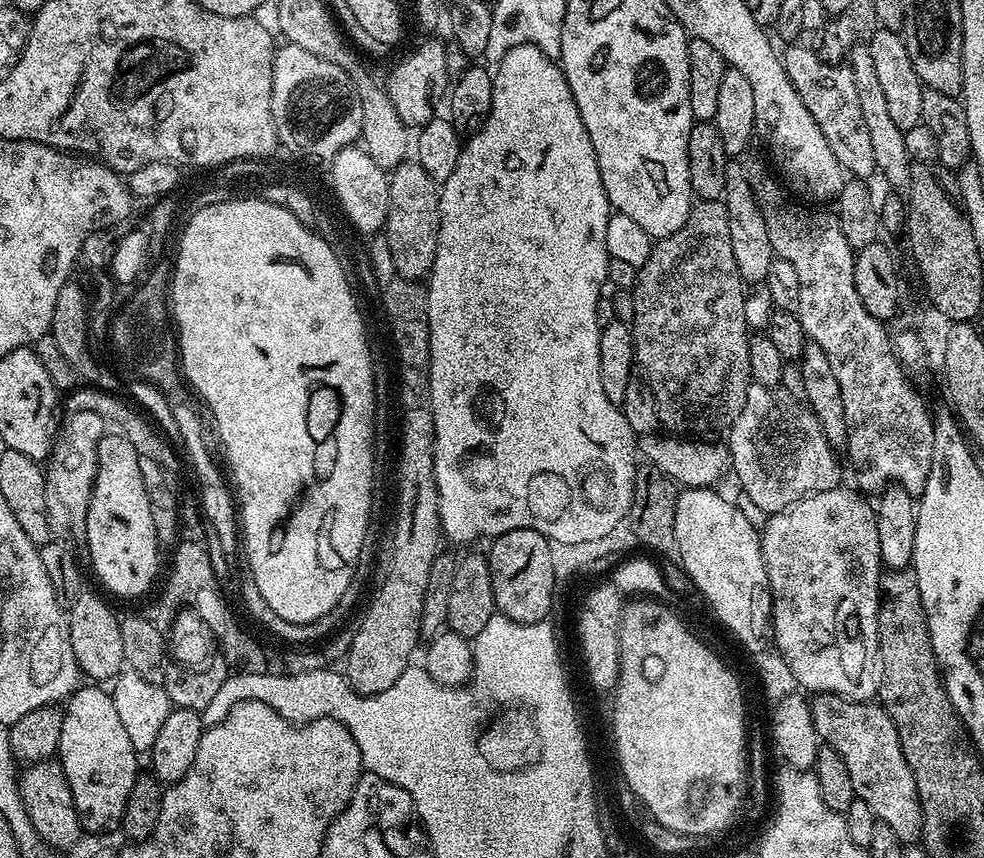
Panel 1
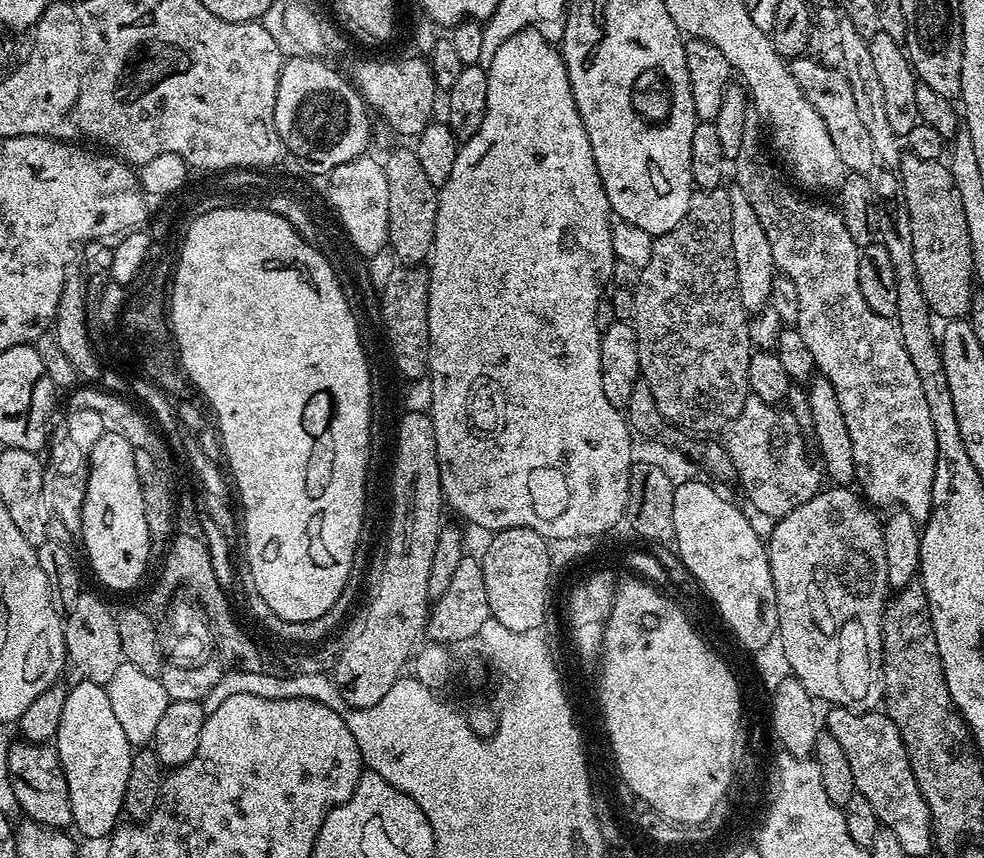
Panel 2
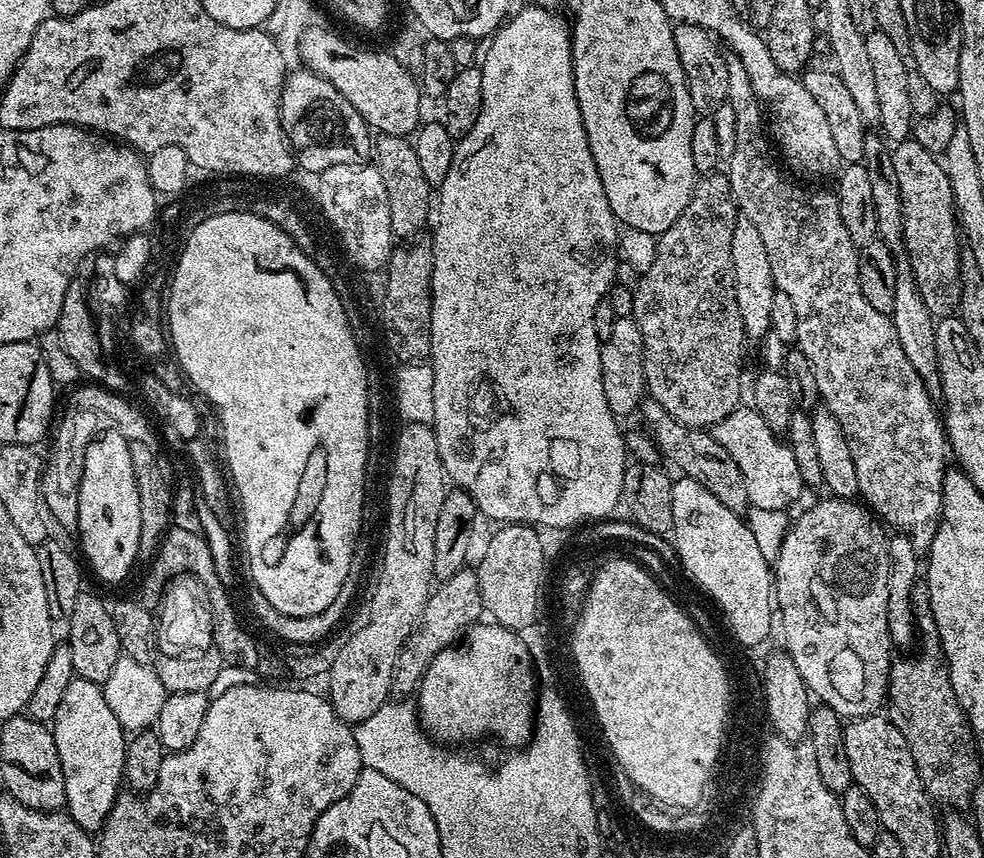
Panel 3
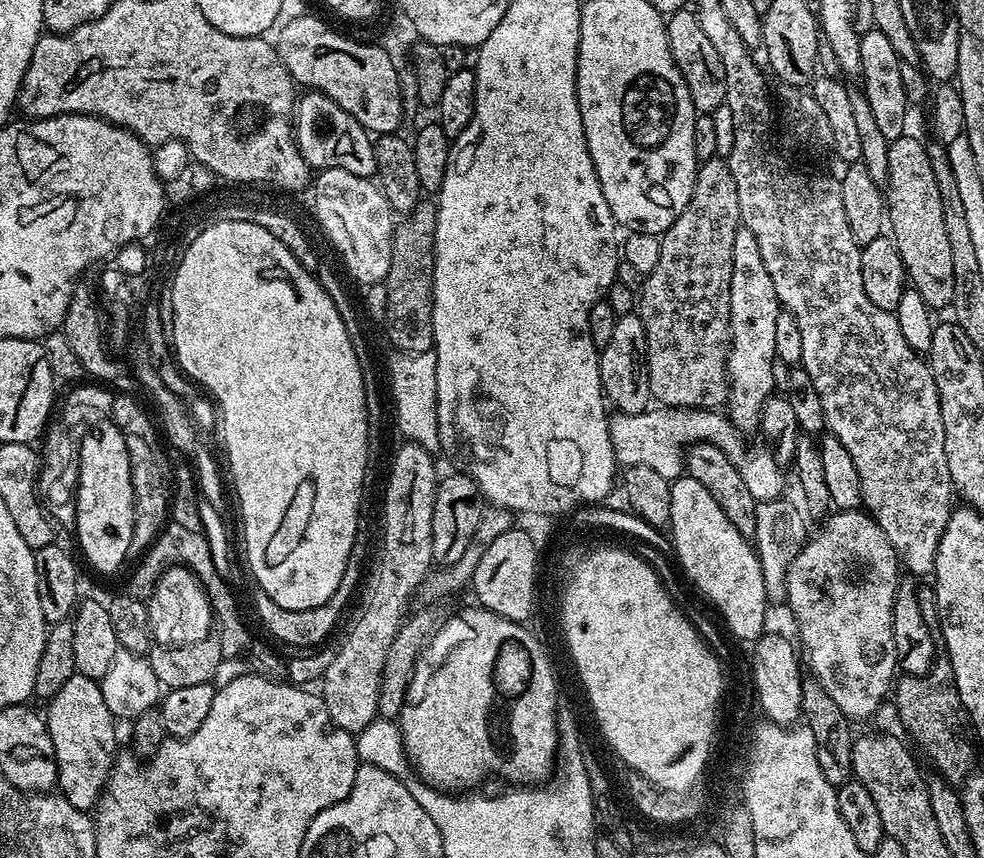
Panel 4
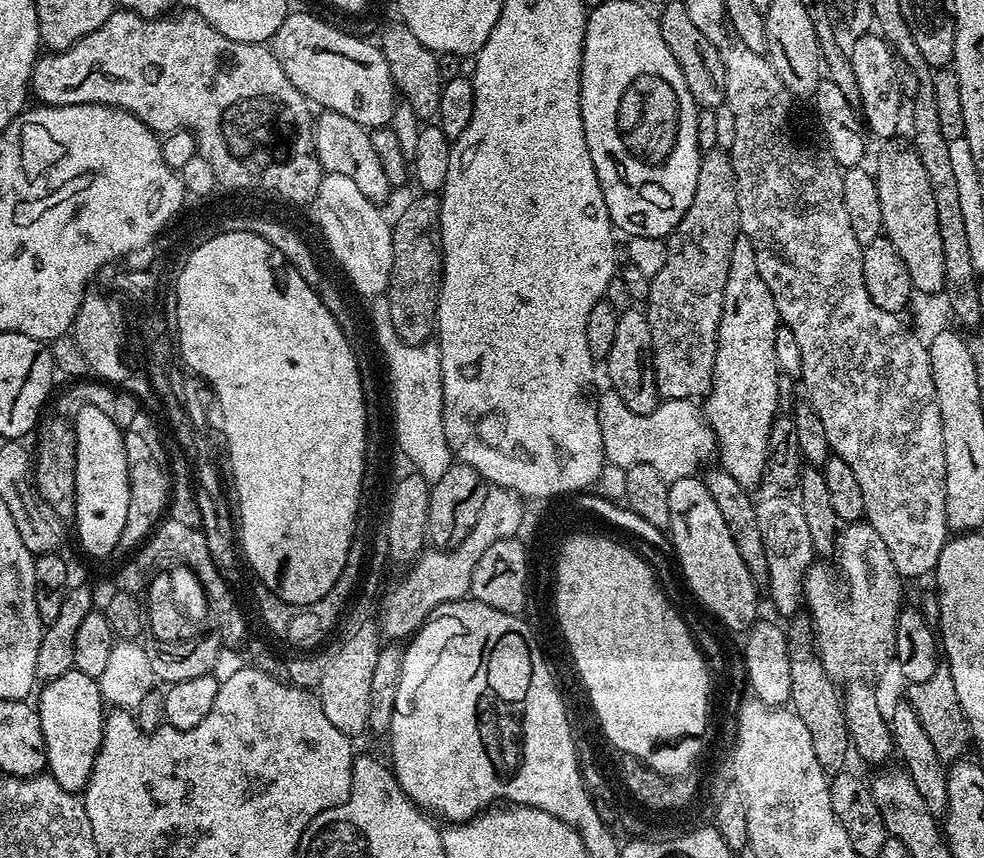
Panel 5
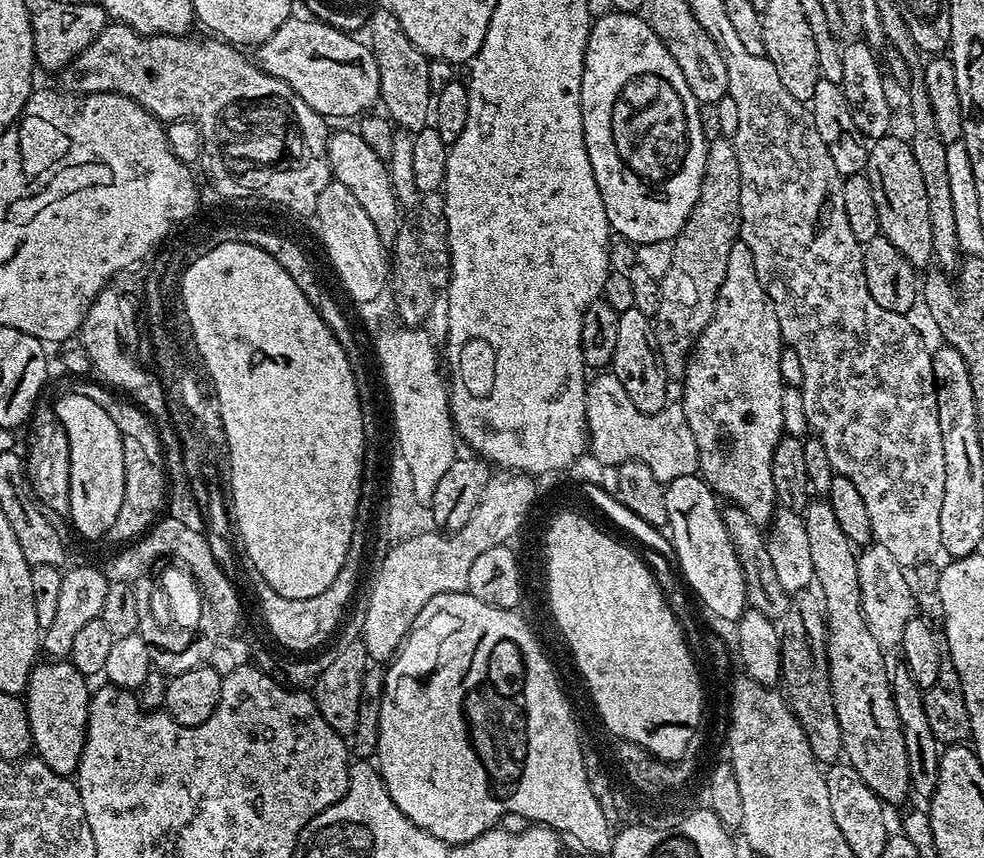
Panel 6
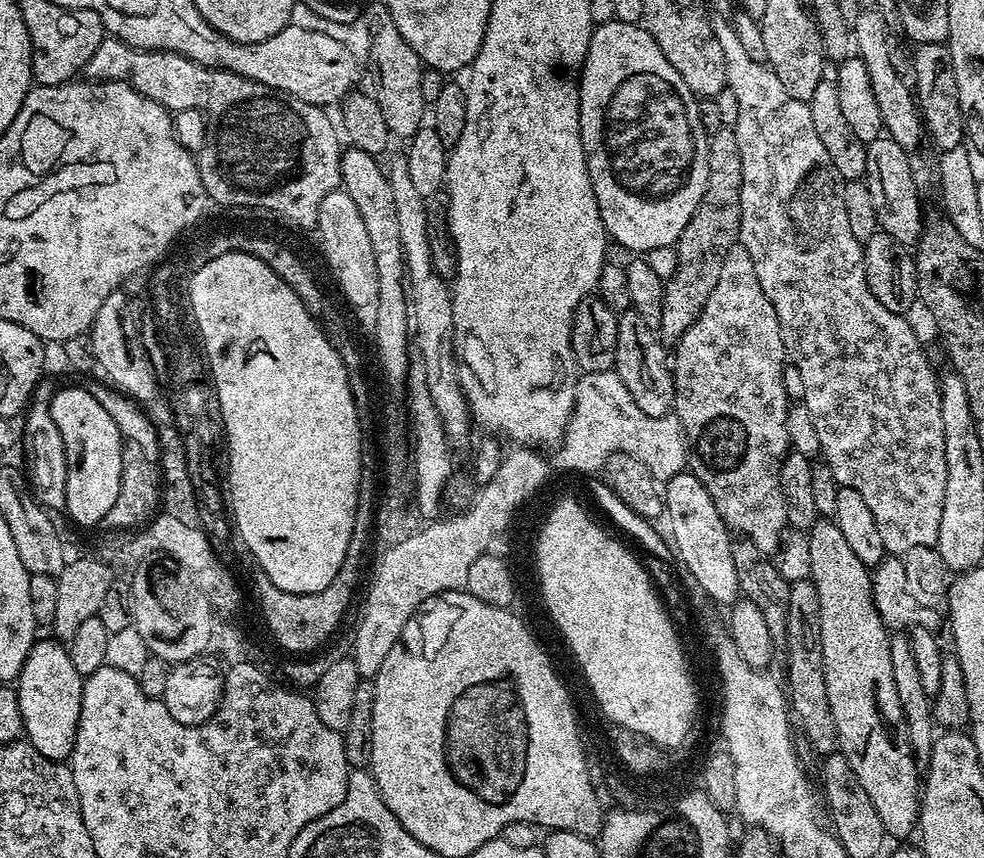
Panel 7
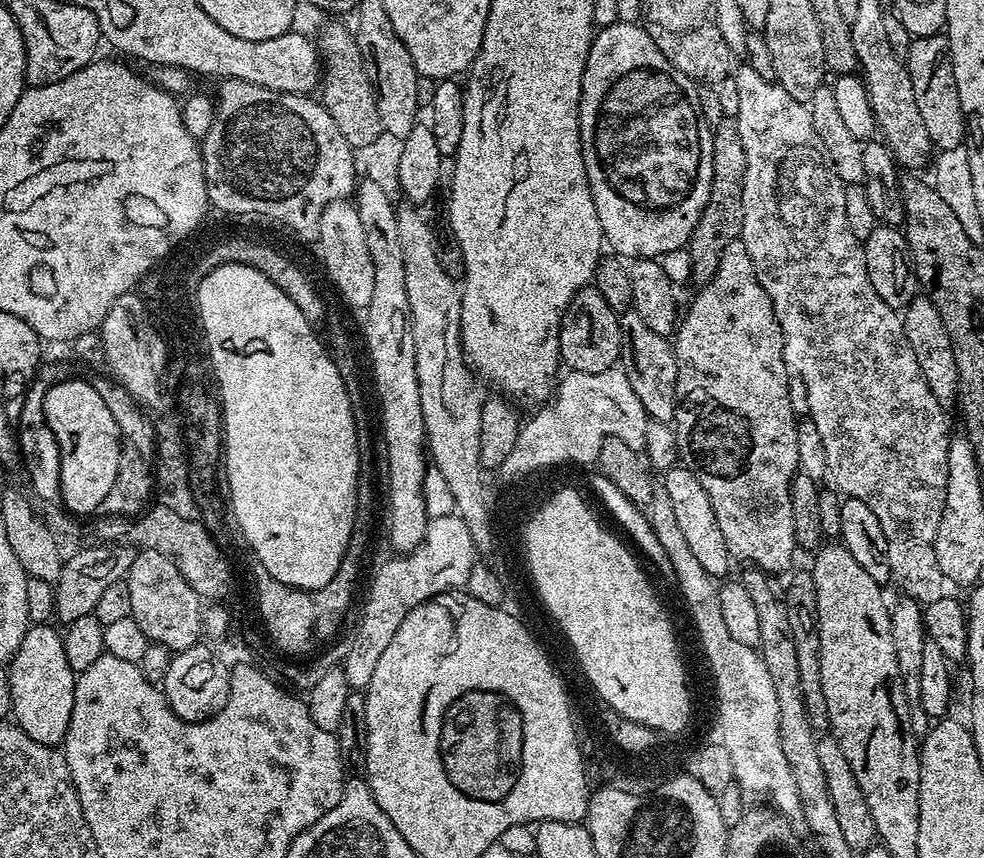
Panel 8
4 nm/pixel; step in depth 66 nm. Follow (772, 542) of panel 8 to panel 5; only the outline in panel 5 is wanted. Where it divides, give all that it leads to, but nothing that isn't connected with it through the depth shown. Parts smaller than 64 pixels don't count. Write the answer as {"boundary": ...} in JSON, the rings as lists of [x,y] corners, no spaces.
{"boundary":[[[741,234],[736,237],[734,250],[730,253],[730,274],[726,274],[722,318],[716,335],[712,388],[707,396],[703,397],[702,411],[710,430],[716,436],[715,451],[718,456],[720,454],[719,467],[749,490],[755,489],[754,486],[760,479],[765,479],[768,435],[780,408],[778,390],[782,386],[782,373],[774,354],[774,334],[780,327],[782,321],[774,306],[774,294],[770,294],[766,282],[762,282],[762,274],[758,274],[758,258],[754,258],[754,246],[750,246],[750,238]]]}

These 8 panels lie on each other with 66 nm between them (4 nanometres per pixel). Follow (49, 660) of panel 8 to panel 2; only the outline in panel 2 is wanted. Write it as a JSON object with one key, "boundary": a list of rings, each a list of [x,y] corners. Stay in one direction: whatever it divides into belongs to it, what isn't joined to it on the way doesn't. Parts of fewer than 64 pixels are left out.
{"boundary":[[[83,678],[77,679],[75,682],[77,683],[76,685],[71,685],[71,687],[68,688],[66,702],[62,706],[62,722],[58,722],[58,734],[54,741],[54,747],[58,754],[58,758],[62,762],[62,770],[66,774],[66,782],[68,783],[68,789],[70,790],[70,806],[72,807],[72,824],[74,825],[74,828],[77,828],[77,830],[88,840],[102,839],[101,841],[103,841],[105,838],[111,837],[112,833],[116,831],[118,825],[121,823],[134,749],[130,741],[126,738],[126,733],[123,732],[122,725],[119,724],[118,718],[114,714],[114,709],[110,706],[107,687],[103,684],[95,684],[94,682],[90,682]]]}

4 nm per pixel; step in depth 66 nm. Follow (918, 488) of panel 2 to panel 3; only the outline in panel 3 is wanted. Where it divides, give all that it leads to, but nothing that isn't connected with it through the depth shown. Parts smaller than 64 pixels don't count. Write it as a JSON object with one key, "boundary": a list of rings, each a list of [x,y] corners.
{"boundary":[[[731,54],[726,55],[726,66],[728,67],[728,77],[730,78],[727,104],[734,106],[734,154],[727,157],[726,175],[732,187],[732,197],[736,200],[739,215],[750,218],[750,222],[754,222],[754,227],[757,228],[758,234],[762,234],[762,242],[766,245],[766,255],[770,258],[770,274],[774,274],[774,282],[777,289],[788,294],[791,301],[794,302],[794,311],[797,315],[795,347],[800,348],[802,354],[806,354],[806,358],[810,361],[810,366],[814,366],[814,378],[818,382],[818,390],[820,391],[823,407],[828,408],[830,414],[834,414],[834,418],[838,418],[838,422],[842,426],[842,434],[846,434],[846,442],[850,442],[850,455],[853,456],[854,467],[858,470],[858,490],[860,491],[863,503],[889,529],[910,537],[912,544],[917,550],[926,550],[932,545],[936,527],[940,524],[942,478],[946,471],[944,455],[947,457],[950,452],[941,413],[938,411],[937,405],[930,398],[930,394],[926,390],[922,378],[918,378],[918,370],[914,370],[914,366],[910,366],[910,361],[906,359],[906,353],[902,351],[902,342],[898,342],[898,334],[892,325],[891,315],[878,313],[877,310],[874,310],[874,307],[870,306],[870,302],[862,294],[862,287],[859,286],[860,254],[858,245],[853,242],[852,236],[842,222],[840,201],[836,199],[831,191],[807,192],[806,189],[799,188],[798,185],[784,180],[783,174],[780,173],[781,165],[779,163],[776,165],[772,161],[773,149],[770,147],[770,140],[766,135],[766,116],[762,111],[760,99],[754,94],[754,86],[750,84],[750,78],[746,74],[746,66],[742,66],[740,57]]]}

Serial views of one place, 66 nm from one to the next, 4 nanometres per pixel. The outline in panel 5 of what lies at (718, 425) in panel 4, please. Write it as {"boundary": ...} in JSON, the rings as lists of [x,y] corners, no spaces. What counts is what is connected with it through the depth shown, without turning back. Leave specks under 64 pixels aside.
{"boundary":[[[611,390],[605,392],[604,397],[599,397],[596,413],[602,432],[602,446],[606,450],[606,460],[609,465],[617,464],[617,469],[620,470],[635,464],[654,466],[654,470],[658,470],[658,474],[662,474],[664,480],[671,482],[697,475],[701,471],[700,463],[708,455],[713,455],[716,449],[716,436],[710,430],[703,411],[697,405],[695,408],[692,400],[664,400],[657,404],[650,414],[634,414],[634,410],[630,410],[626,402],[618,398],[616,392]]]}

